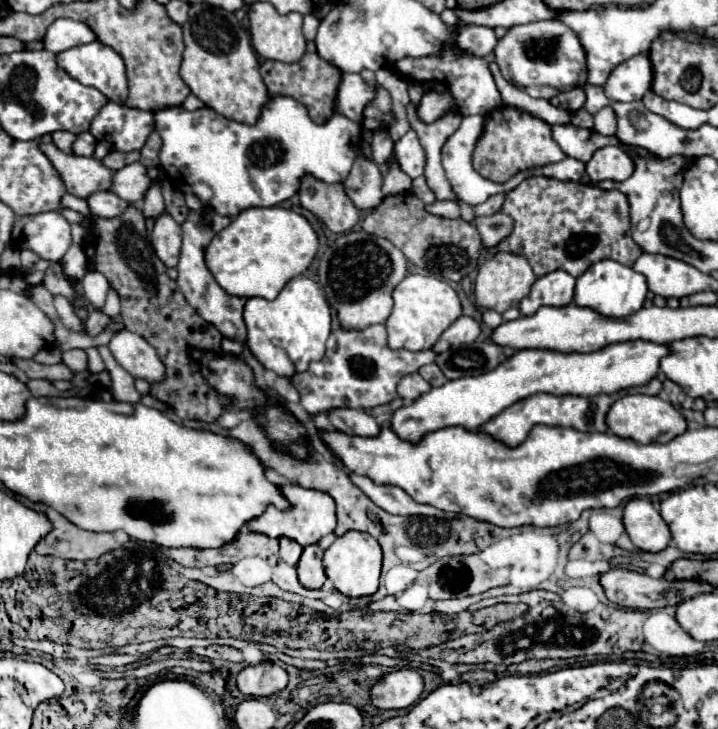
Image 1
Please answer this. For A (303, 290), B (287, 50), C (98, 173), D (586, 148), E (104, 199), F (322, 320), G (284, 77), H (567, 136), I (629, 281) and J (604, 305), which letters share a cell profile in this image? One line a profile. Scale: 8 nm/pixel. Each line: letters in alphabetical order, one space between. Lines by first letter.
A F
B
C
D H
E
G
I J

